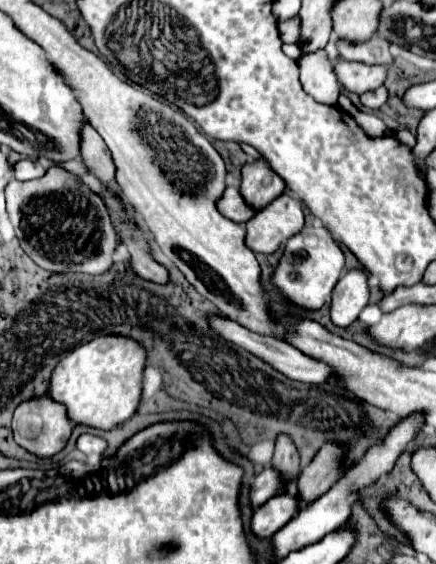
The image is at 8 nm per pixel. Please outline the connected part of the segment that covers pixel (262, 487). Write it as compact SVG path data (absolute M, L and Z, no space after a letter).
M265 468L259 476L255 476L255 480L251 484L251 492L249 492L251 508L257 508L263 502L267 502L281 486L283 486L283 482L279 480L279 474L273 468Z

